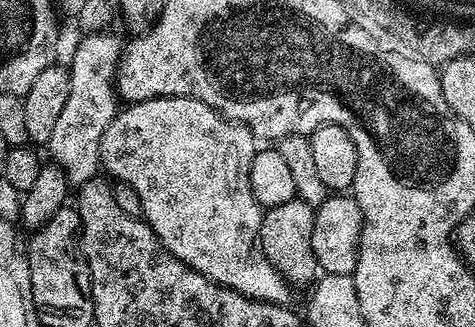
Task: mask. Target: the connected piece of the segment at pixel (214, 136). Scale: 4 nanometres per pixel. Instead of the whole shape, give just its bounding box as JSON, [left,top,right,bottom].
[99,97,292,304]

